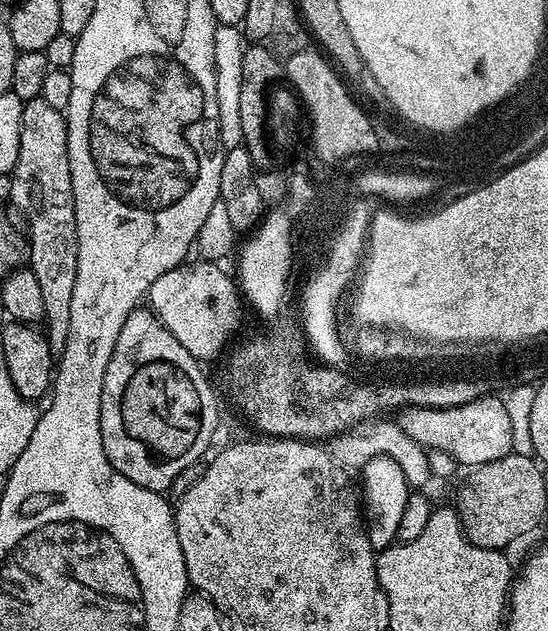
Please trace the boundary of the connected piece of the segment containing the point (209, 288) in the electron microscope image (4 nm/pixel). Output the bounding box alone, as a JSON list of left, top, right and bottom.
[146,261,246,361]

